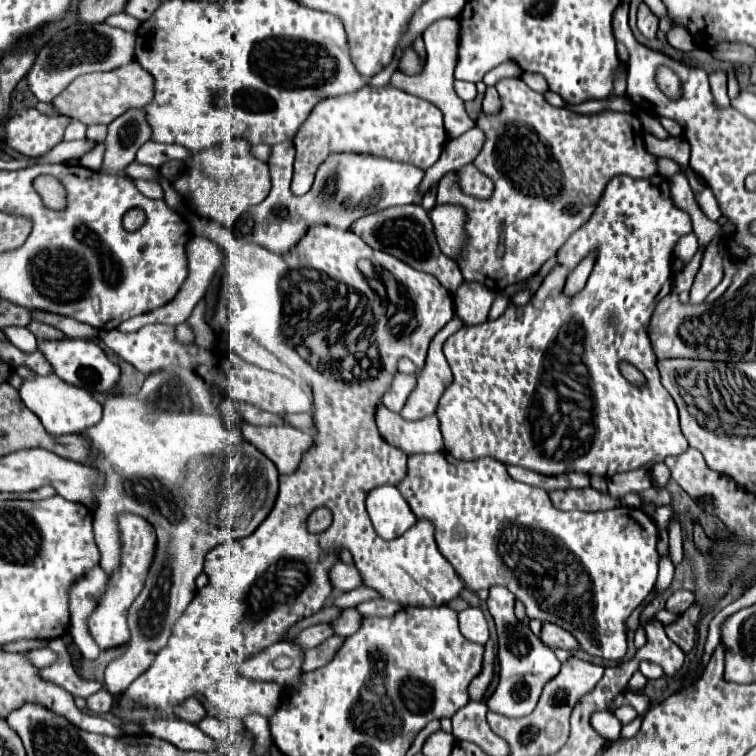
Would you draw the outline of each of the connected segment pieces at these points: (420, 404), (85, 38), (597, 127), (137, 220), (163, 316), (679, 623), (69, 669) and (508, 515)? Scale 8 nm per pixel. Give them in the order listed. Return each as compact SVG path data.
M450 319L430 341L428 347L428 357L426 357L426 367L418 373L418 389L410 395L410 401L406 401L404 409L400 415L406 421L416 421L422 417L428 417L430 413L436 411L438 401L446 387L452 383L452 371L448 367L448 361L442 353L444 341L456 333L462 327L458 319Z
M74 23L62 31L56 31L50 41L46 41L26 75L28 89L38 101L50 103L60 95L76 77L94 71L110 71L120 65L126 65L134 59L134 33L110 27L106 23Z
M502 79L496 83L496 89L498 89L498 95L500 95L500 101L502 101L502 107L498 113L494 115L486 115L480 111L478 119L476 119L476 127L480 127L486 135L486 141L484 141L484 147L482 151L478 153L478 157L472 161L484 175L488 175L492 181L494 181L494 195L486 201L480 201L480 199L474 199L474 197L466 197L464 193L460 193L458 185L456 185L456 175L454 173L448 173L446 177L440 179L438 183L438 197L436 197L436 203L438 205L460 205L464 207L466 211L466 225L464 225L464 231L466 231L466 243L460 251L460 255L456 257L456 263L458 263L458 269L462 271L462 277L464 281L476 281L476 283L482 283L486 285L490 291L498 291L498 289L504 289L508 285L514 285L514 283L520 283L524 281L526 277L530 277L530 273L538 273L538 269L550 259L556 255L556 251L564 245L564 241L570 237L570 233L574 233L574 229L580 229L588 219L590 219L590 213L594 213L604 189L606 189L606 183L616 177L616 175L630 175L634 179L646 179L646 177L652 177L656 173L656 159L654 155L650 155L644 147L644 129L638 121L636 115L632 113L618 113L618 111L600 111L600 113L594 113L594 115L580 115L580 113L574 113L574 111L568 111L568 109L558 109L558 107L552 107L544 101L544 97L540 93L534 93L522 79Z
M128 211L128 213L124 215L124 227L126 227L128 231L136 231L136 229L142 227L144 219L146 219L146 215L144 215L142 211Z
M193 236L190 239L190 243L186 245L186 253L188 253L188 269L190 269L190 275L188 275L188 279L184 281L184 285L182 285L182 289L178 291L178 295L174 297L174 301L170 301L170 303L166 303L166 305L162 305L162 307L158 307L158 309L154 309L154 311L150 311L150 313L144 313L144 315L132 317L130 321L124 321L124 323L118 327L120 331L124 331L124 333L138 331L138 329L142 329L144 325L150 325L150 323L164 323L164 325L176 327L176 325L184 323L184 321L190 317L192 309L194 309L196 303L204 297L204 291L206 291L210 279L214 278L221 265L222 271L224 271L223 263L226 261L226 257L224 258L223 250L221 251L217 244L212 243L210 239L206 239L206 237L202 236Z
M692 603L676 621L672 621L670 625L664 625L664 631L670 637L670 641L674 641L684 653L690 653L696 643L698 617L700 617L700 607L698 603Z
M60 637L58 639L50 639L48 647L56 653L56 663L52 663L52 665L48 665L48 667L44 667L40 671L46 681L62 685L74 697L88 697L88 695L104 689L100 681L86 681L86 679L80 679L76 675L72 659L68 655L68 647Z
M416 453L416 455L408 455L406 475L404 475L402 481L398 481L396 489L402 493L402 497L410 505L412 513L416 515L416 519L428 519L434 525L434 541L436 541L438 549L452 563L452 567L462 577L466 587L470 587L472 591L480 591L480 589L490 589L492 585L504 585L510 593L514 593L514 597L518 601L524 603L528 619L538 619L542 623L548 621L548 623L556 623L556 625L568 629L578 639L580 649L584 649L588 655L602 657L602 659L608 659L608 661L622 661L624 659L624 655L626 655L626 627L624 627L624 621L650 595L650 591L652 591L652 587L656 583L656 577L658 577L658 561L660 561L660 555L656 551L658 529L644 511L628 509L628 507L616 507L616 509L598 511L598 513L560 511L560 509L554 509L550 505L548 493L544 489L514 481L508 475L504 463L500 463L500 461L492 459L492 457L482 457L482 459L474 459L474 461L458 461L458 459L450 457L450 453L426 453L426 455Z

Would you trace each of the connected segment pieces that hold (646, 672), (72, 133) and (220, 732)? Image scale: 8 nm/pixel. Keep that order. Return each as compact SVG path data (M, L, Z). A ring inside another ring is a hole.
M640 661L638 669L640 669L640 673L642 673L646 679L660 679L660 677L664 675L662 667L656 665L656 663L650 663L650 661Z
M72 121L72 123L66 127L64 141L72 141L72 139L84 139L84 135L86 135L86 127L84 127L80 121Z
M204 717L204 721L198 723L198 729L202 729L202 733L206 733L208 737L212 737L216 741L220 741L220 739L224 739L228 735L224 723L220 719L216 719L216 717Z

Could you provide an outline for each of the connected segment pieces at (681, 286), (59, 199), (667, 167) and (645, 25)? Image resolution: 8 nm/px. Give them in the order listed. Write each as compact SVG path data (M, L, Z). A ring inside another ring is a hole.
M698 249L694 257L689 261L687 266L674 278L672 291L680 294L683 291L689 291L700 267L704 249Z
M42 175L34 181L34 187L38 189L42 201L48 205L48 208L58 211L58 209L66 207L66 189L54 177Z
M659 158L658 173L666 178L670 178L675 173L682 171L678 163L668 158Z
M642 3L638 7L637 12L637 27L642 31L642 35L646 39L654 39L656 31L658 31L658 17L650 11L650 7L646 3Z

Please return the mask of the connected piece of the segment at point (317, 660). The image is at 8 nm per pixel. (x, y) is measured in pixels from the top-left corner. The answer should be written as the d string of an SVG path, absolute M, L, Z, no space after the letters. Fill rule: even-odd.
M334 635L334 637L326 639L320 647L310 649L310 653L306 653L306 655L304 655L304 661L302 661L302 667L300 667L302 673L326 665L326 663L334 657L334 649L338 649L338 645L340 645L342 641L344 641L342 637L336 637L336 635Z

